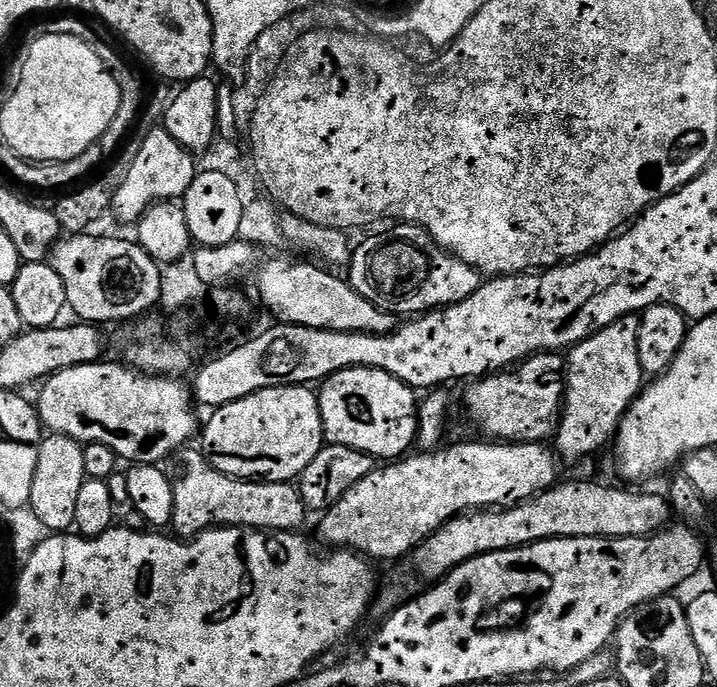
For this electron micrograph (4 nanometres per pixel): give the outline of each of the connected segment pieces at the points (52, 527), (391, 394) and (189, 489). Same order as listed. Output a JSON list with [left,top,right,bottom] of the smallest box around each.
[[29,435,85,534],[318,368,418,462],[163,446,306,537]]

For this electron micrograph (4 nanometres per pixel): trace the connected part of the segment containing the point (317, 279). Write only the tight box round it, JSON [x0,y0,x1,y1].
[256,256,398,336]

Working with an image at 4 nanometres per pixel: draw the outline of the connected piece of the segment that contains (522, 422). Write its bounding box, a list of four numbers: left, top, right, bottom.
[464,350,566,444]

